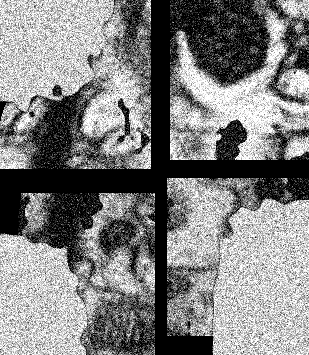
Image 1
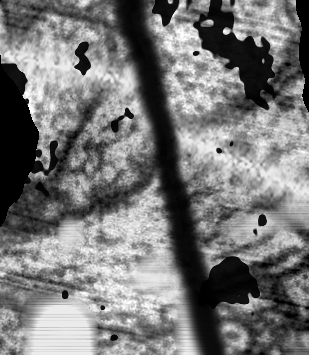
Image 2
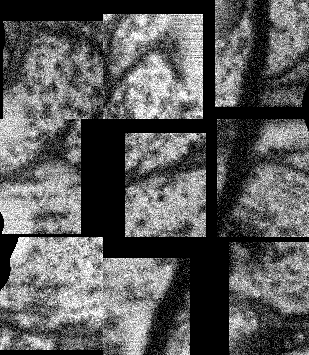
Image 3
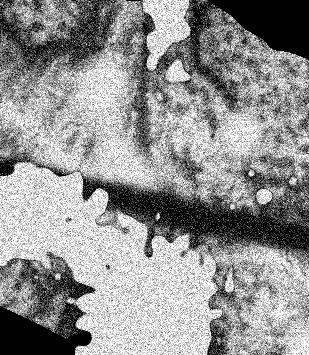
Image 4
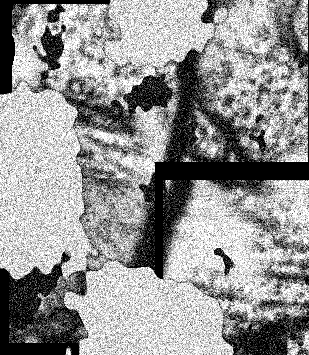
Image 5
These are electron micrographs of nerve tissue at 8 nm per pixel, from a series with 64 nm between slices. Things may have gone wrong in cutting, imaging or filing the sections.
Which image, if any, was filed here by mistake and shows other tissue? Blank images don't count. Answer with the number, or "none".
1

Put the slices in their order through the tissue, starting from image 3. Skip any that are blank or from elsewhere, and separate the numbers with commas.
3, 5, 2, 4

